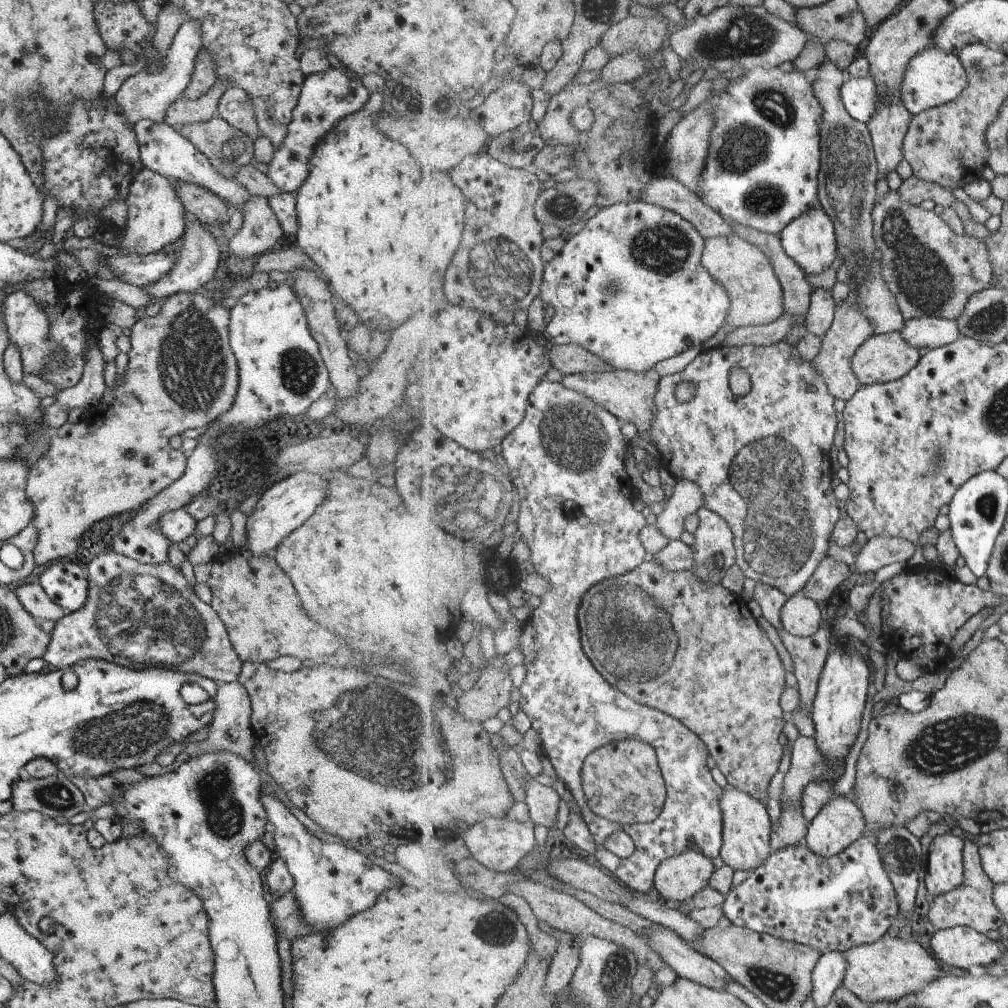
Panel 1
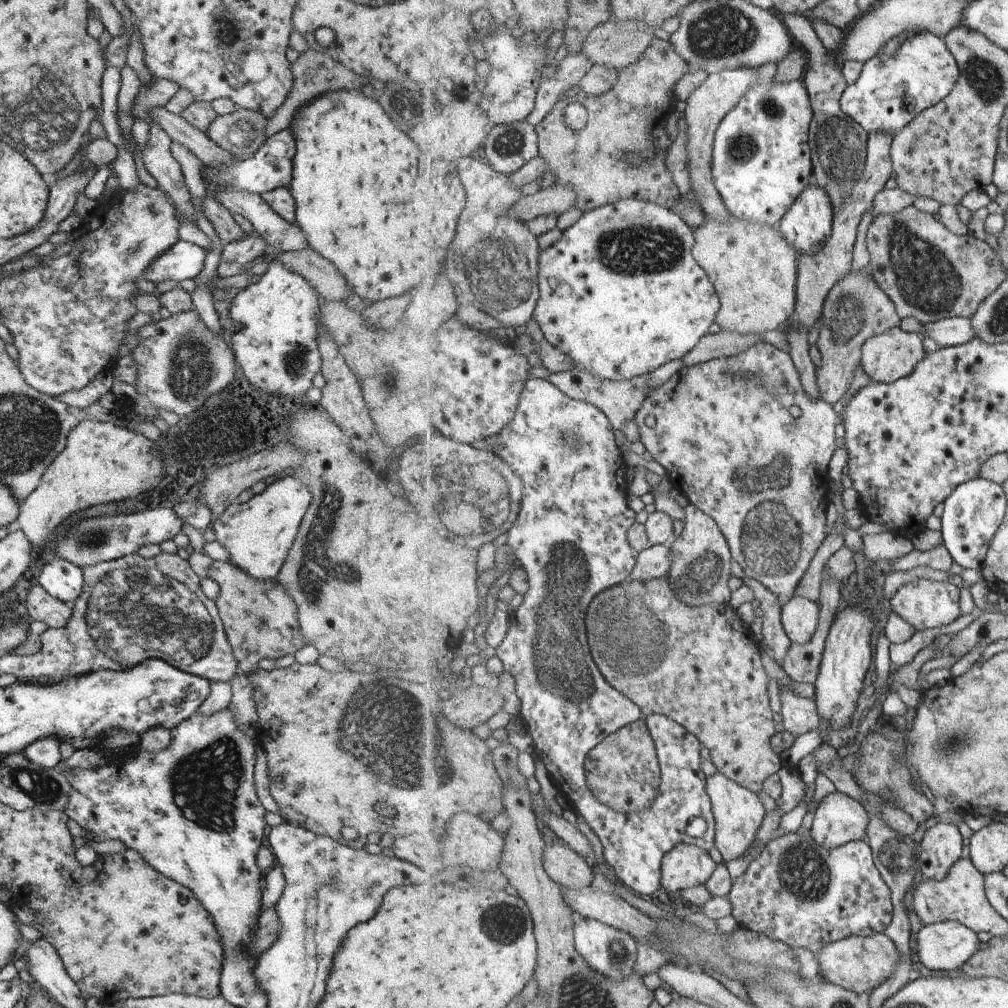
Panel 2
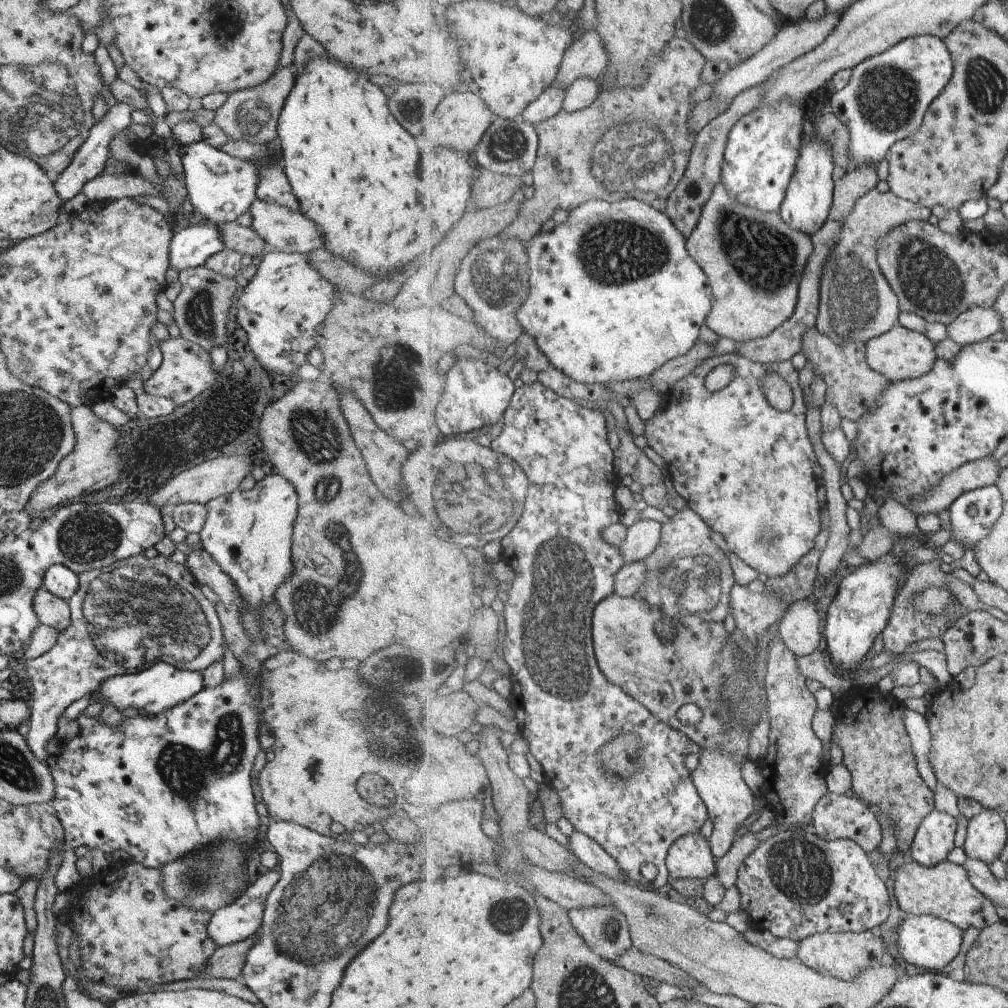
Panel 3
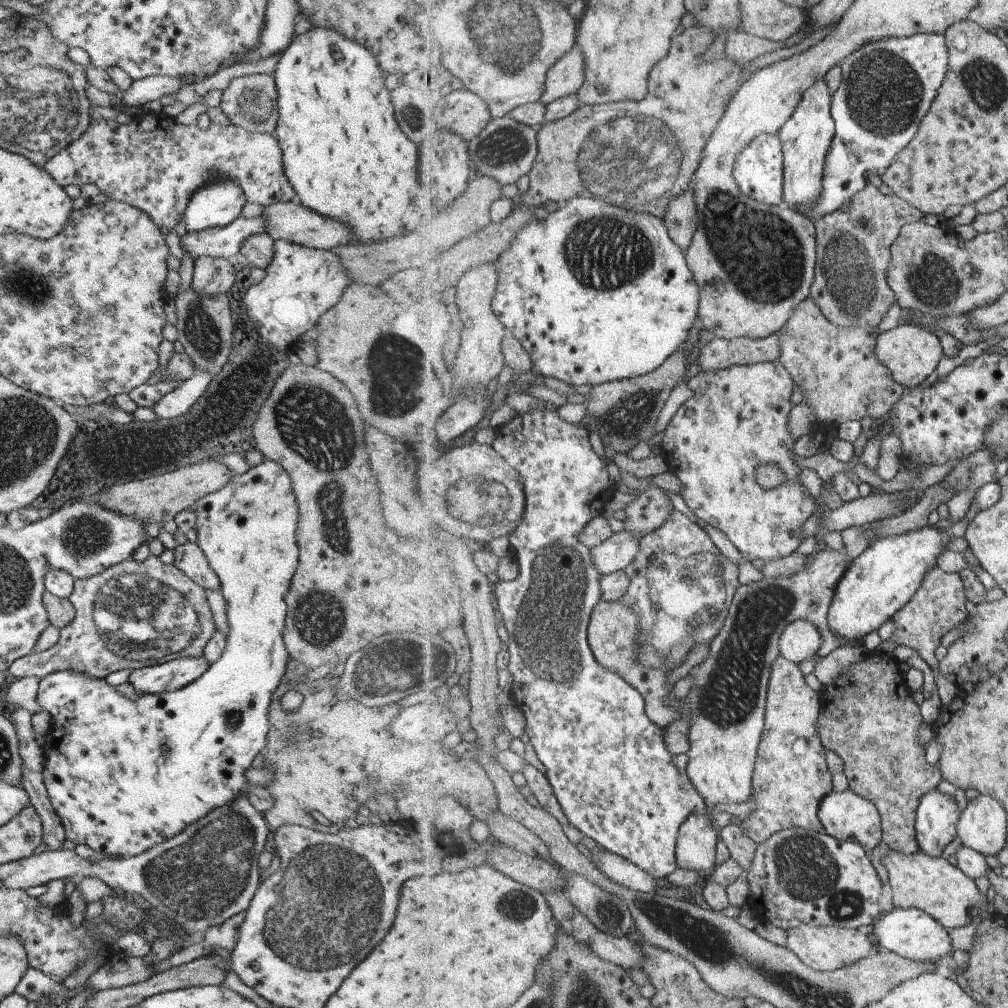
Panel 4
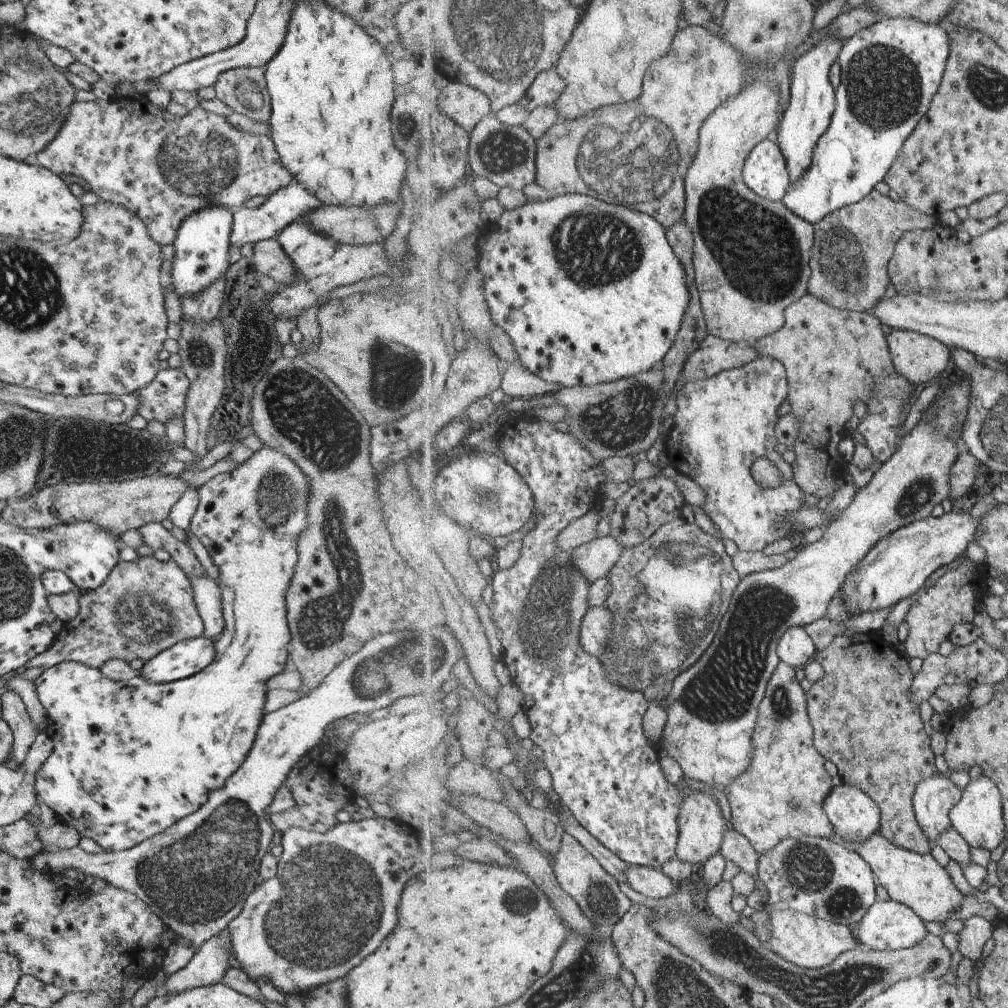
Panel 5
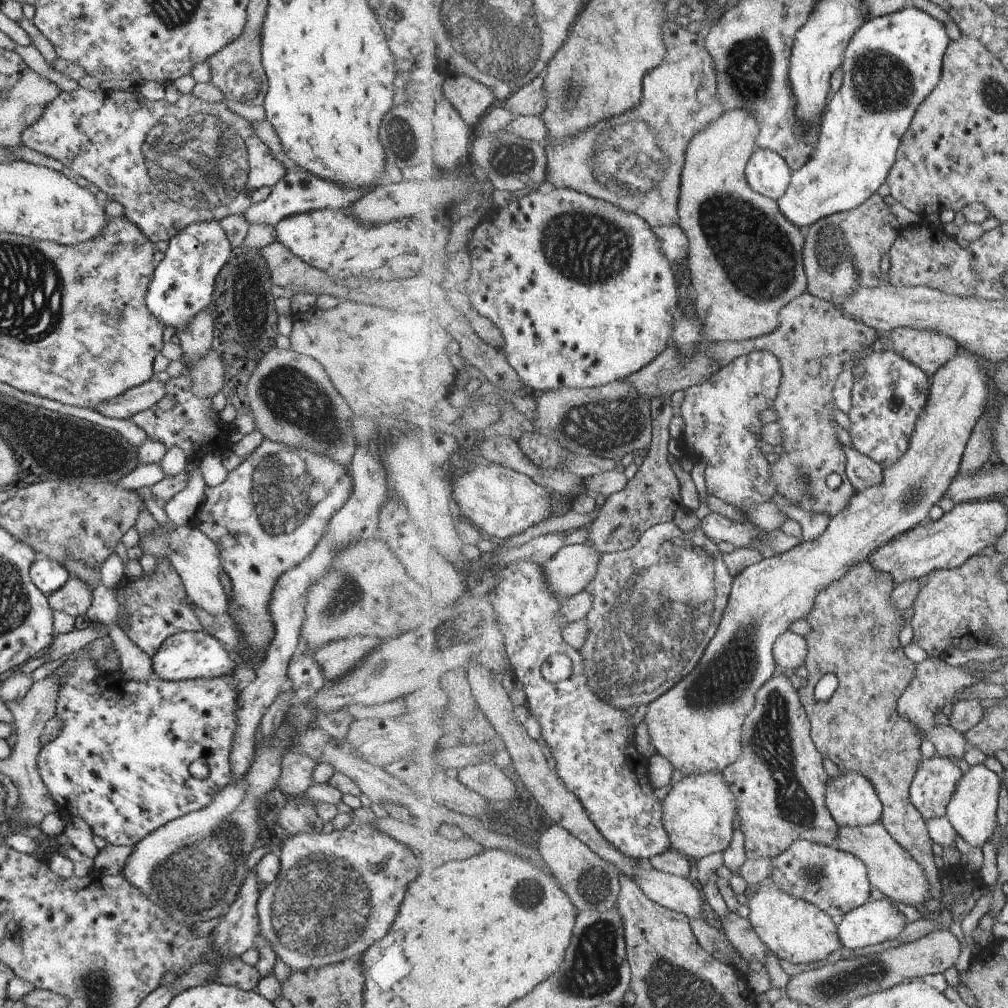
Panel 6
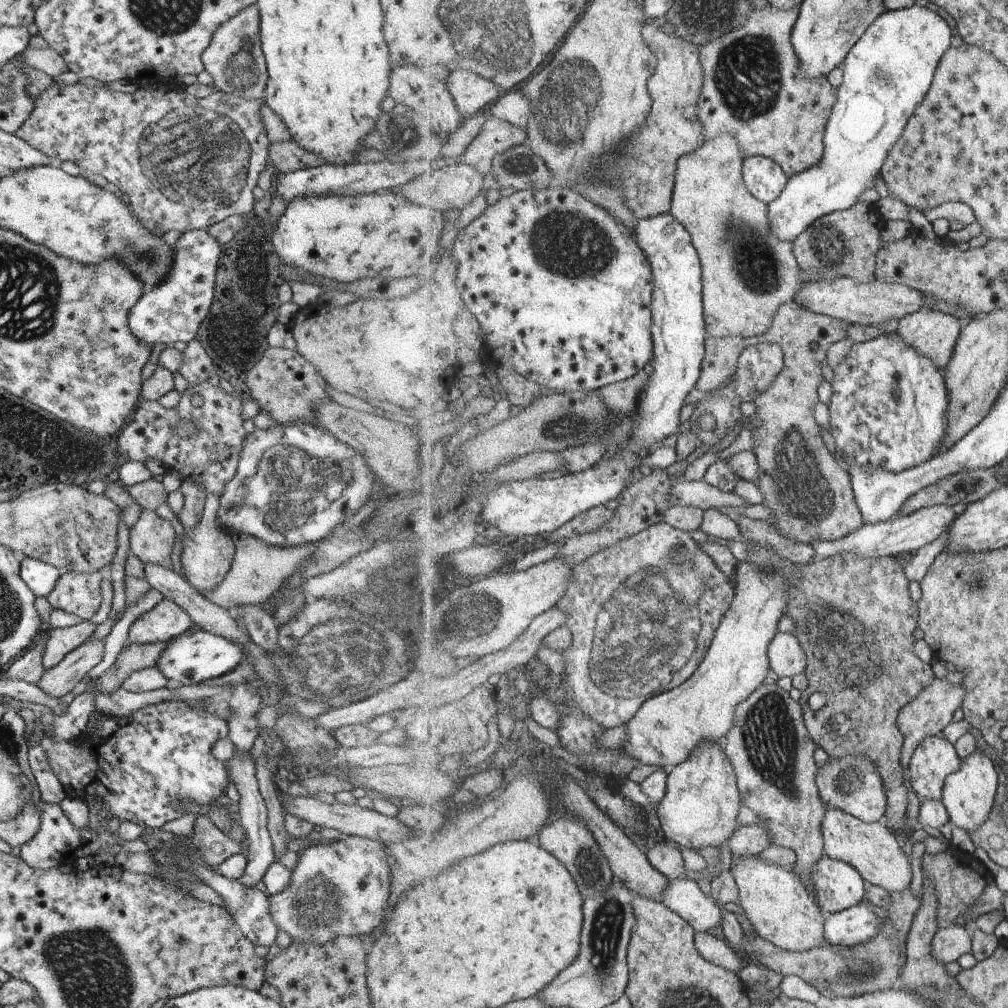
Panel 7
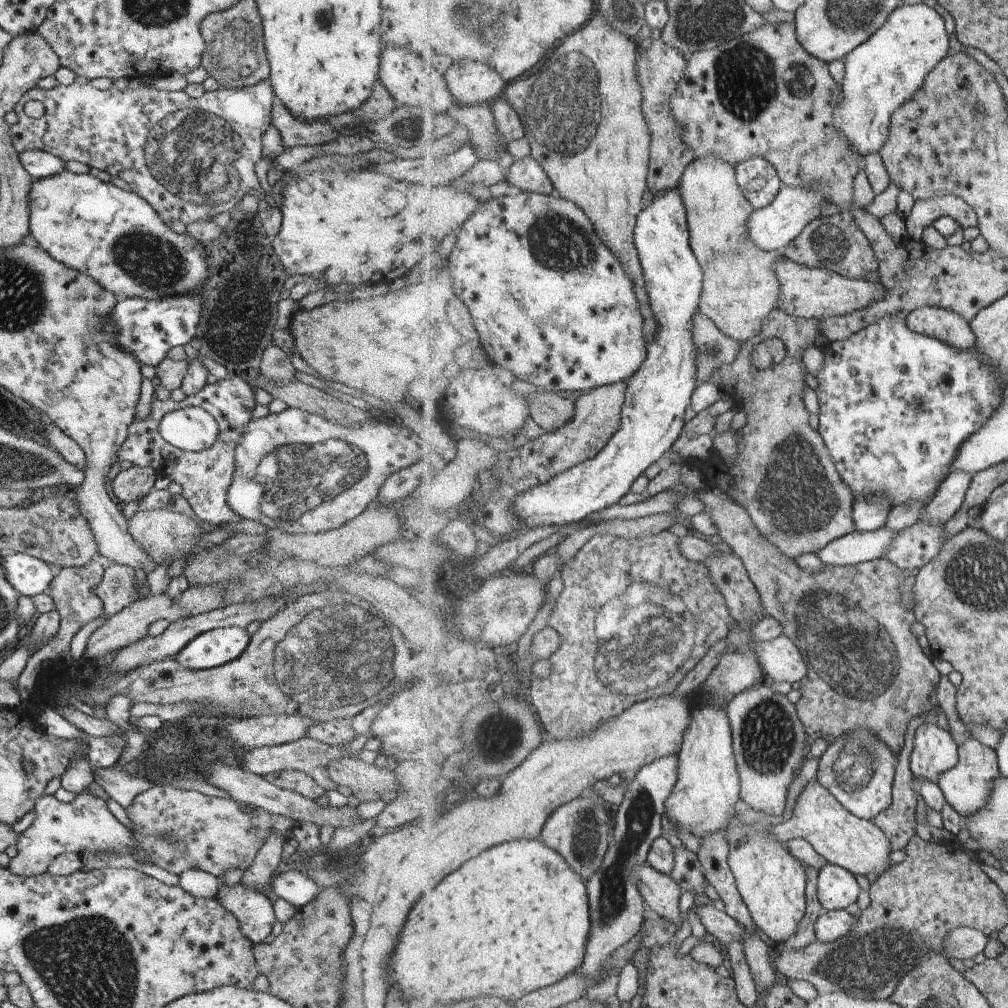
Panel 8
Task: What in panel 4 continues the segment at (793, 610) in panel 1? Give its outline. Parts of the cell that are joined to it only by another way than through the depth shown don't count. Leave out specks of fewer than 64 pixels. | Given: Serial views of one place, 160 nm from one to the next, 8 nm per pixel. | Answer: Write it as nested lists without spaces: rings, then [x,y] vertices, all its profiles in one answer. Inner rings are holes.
[[[805,619],[792,622],[783,631],[780,654],[797,664],[815,656],[821,648],[821,634],[816,627],[815,623]]]

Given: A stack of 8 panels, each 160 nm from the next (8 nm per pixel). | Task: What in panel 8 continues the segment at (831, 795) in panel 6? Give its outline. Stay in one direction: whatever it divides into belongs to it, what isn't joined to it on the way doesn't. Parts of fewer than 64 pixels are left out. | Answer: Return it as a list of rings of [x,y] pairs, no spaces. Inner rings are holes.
[[[859,728],[851,736],[841,736],[841,738],[828,746],[819,760],[819,769],[816,777],[851,814],[858,816],[860,819],[874,821],[891,806],[897,756],[898,754],[895,755],[890,746],[885,744],[872,731]]]

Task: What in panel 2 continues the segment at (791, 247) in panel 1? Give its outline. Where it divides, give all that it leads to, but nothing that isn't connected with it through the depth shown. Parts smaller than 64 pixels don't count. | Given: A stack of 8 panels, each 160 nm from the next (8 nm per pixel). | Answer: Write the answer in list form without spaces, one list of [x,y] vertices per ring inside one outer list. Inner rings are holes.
[[[815,182],[799,196],[798,200],[790,211],[783,217],[779,230],[782,235],[790,242],[799,252],[799,254],[814,255],[818,253],[822,246],[831,238],[834,231],[834,206],[832,205],[829,195]]]

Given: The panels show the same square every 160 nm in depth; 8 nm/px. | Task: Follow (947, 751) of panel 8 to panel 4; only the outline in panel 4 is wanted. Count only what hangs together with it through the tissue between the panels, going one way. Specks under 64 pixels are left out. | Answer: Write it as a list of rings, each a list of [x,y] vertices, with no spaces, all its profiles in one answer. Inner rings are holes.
[[[937,789],[925,795],[916,816],[916,833],[921,852],[940,857],[943,850],[957,838],[961,816],[962,812],[953,796]]]

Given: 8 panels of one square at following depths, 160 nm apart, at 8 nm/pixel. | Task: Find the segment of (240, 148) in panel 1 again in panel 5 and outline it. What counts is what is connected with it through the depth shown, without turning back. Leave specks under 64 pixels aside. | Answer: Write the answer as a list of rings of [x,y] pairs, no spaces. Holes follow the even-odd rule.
[[[264,67],[221,73],[219,81],[213,83],[212,87],[216,98],[233,113],[267,124],[270,117],[270,98],[264,79]]]

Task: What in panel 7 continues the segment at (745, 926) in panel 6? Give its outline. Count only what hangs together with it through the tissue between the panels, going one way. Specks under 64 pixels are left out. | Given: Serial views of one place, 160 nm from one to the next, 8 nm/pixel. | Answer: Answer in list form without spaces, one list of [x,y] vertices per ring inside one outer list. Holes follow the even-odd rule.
[[[910,889],[902,893],[892,893],[891,898],[893,902],[888,908],[889,916],[882,924],[882,931],[879,936],[868,943],[853,947],[827,944],[825,947],[811,949],[810,952],[799,953],[781,949],[753,931],[752,935],[745,934],[743,950],[751,954],[762,965],[785,976],[802,976],[827,997],[855,997],[864,993],[887,991],[895,988],[895,980],[899,980],[899,972],[906,966],[908,934],[912,924],[915,924],[918,910],[922,907],[923,890],[916,898],[911,894]],[[899,944],[901,944],[900,948]]]

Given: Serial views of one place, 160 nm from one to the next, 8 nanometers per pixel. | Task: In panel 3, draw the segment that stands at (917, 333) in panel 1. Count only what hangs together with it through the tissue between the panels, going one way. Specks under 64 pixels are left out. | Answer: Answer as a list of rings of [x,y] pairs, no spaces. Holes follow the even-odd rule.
[[[971,307],[948,324],[948,337],[961,347],[984,341],[997,334],[1001,328],[1001,317],[995,307]]]

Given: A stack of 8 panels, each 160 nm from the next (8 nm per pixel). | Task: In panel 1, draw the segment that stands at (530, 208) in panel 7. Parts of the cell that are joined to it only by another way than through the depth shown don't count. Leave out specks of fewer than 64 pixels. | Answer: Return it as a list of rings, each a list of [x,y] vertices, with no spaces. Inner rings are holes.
[[[645,201],[615,203],[610,207],[603,207],[593,218],[588,220],[581,232],[565,242],[561,252],[547,265],[543,281],[543,294],[540,298],[547,306],[554,308],[555,314],[548,327],[543,331],[544,335],[551,341],[552,345],[573,343],[584,346],[593,354],[602,356],[615,369],[632,370],[638,373],[653,369],[655,364],[659,364],[661,360],[673,358],[673,356],[689,350],[691,346],[705,344],[709,338],[713,338],[725,326],[732,305],[727,288],[702,263],[702,256],[706,250],[706,239],[691,221],[685,220],[676,212],[665,210],[657,205],[653,206]]]

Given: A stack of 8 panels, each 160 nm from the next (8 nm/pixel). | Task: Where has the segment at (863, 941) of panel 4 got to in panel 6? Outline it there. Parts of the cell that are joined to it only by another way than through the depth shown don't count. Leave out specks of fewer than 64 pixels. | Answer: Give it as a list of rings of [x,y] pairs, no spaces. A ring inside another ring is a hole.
[[[772,878],[757,884],[748,901],[749,920],[756,933],[780,959],[797,964],[811,964],[829,958],[833,952],[845,947],[839,936],[838,925],[833,917],[813,903],[791,896],[775,885]]]

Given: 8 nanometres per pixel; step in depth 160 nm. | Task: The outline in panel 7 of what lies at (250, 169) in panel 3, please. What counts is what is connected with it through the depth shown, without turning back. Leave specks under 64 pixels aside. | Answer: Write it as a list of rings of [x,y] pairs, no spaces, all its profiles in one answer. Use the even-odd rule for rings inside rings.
[[[206,230],[180,234],[172,246],[169,274],[154,287],[144,289],[128,312],[128,327],[137,340],[152,348],[159,342],[168,346],[175,341],[188,343],[196,336],[197,327],[209,312],[219,256],[221,245]]]

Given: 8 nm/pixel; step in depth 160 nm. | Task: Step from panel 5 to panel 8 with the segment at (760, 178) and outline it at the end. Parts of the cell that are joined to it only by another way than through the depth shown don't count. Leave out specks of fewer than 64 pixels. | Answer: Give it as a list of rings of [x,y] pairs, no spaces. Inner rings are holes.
[[[755,157],[737,164],[739,186],[755,210],[769,206],[783,188],[774,164]]]

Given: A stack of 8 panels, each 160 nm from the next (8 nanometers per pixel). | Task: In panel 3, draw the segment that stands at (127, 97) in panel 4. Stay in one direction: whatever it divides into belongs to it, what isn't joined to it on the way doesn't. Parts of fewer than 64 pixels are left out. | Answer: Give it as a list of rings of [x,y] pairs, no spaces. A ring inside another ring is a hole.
[[[116,101],[111,108],[107,108],[107,112],[105,112],[101,119],[94,122],[93,126],[89,128],[87,139],[79,146],[71,163],[63,170],[63,173],[57,176],[57,179],[53,179],[53,188],[55,188],[55,194],[59,196],[61,203],[71,200],[73,196],[79,193],[81,186],[85,182],[89,182],[89,180],[101,174],[101,170],[105,166],[105,160],[108,157],[109,142],[111,142],[113,136],[119,136],[125,128],[128,128],[131,122],[131,114],[132,111],[129,108],[129,104]]]

